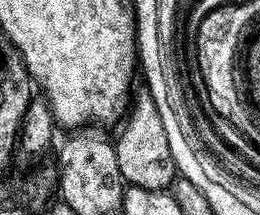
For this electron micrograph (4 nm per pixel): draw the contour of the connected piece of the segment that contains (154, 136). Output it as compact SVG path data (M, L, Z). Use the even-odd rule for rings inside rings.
M146 91L138 93L131 98L130 108L119 126L120 134L114 137L118 171L129 186L164 191L178 176L174 155L170 155L170 143L166 139L166 130L162 127L162 118L158 115L154 99Z

